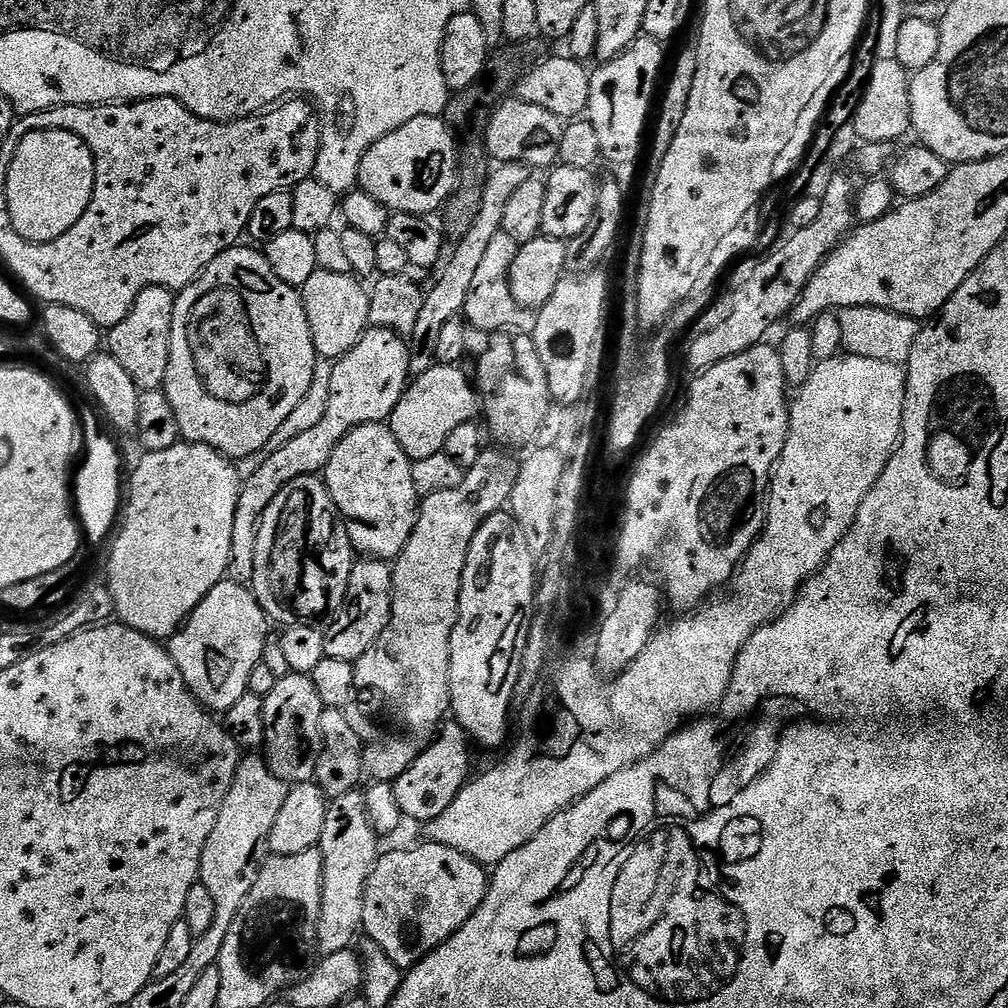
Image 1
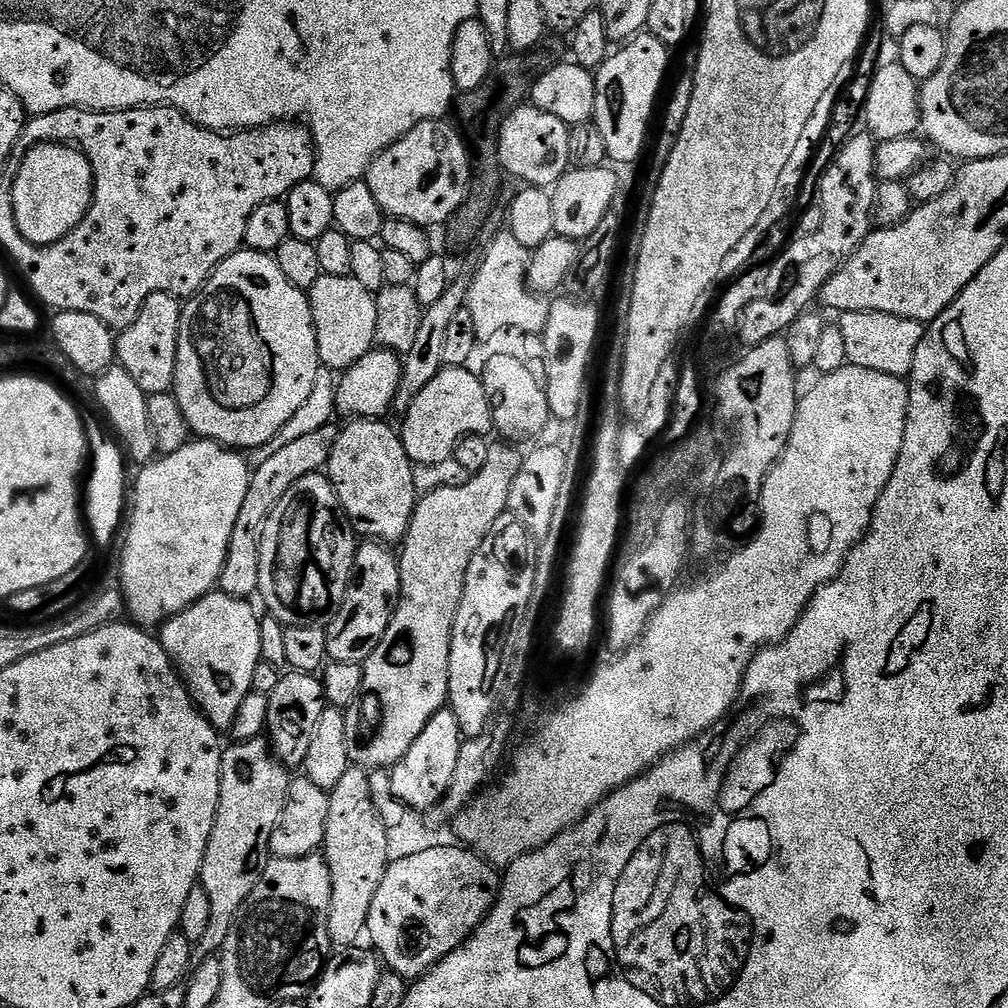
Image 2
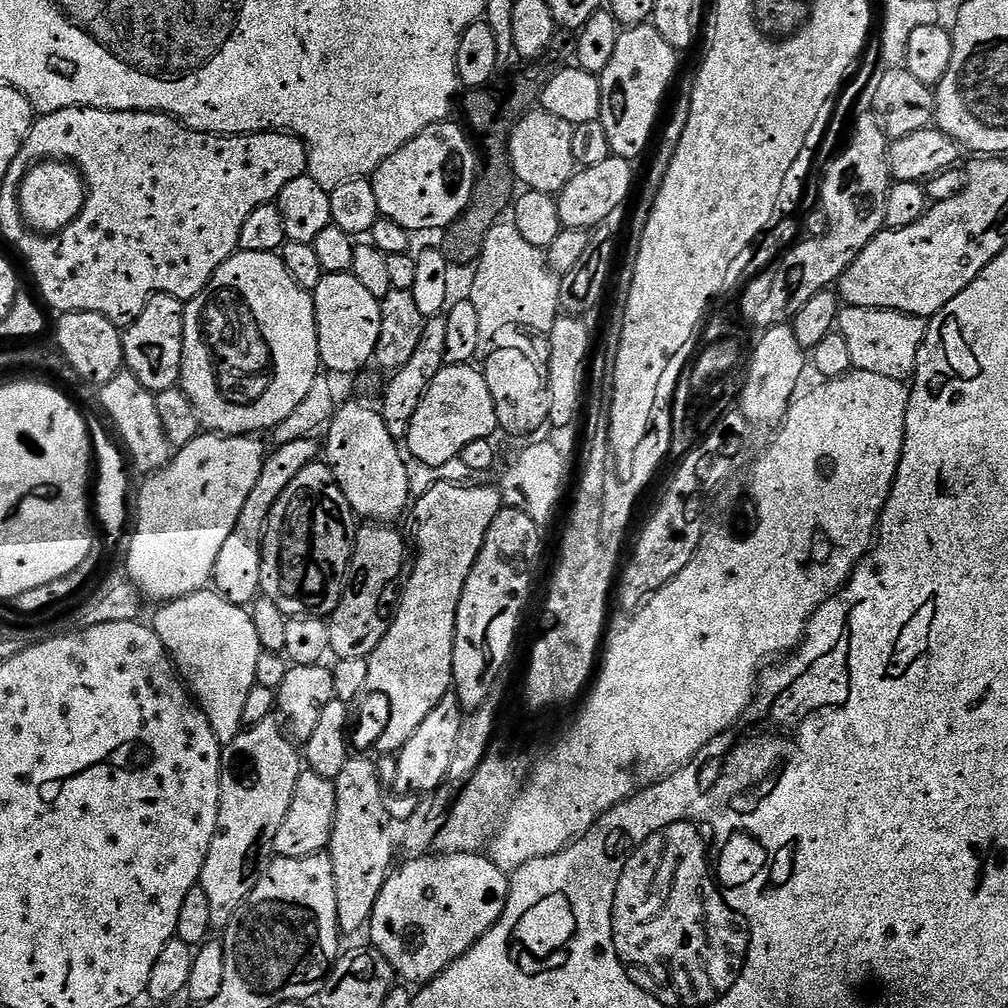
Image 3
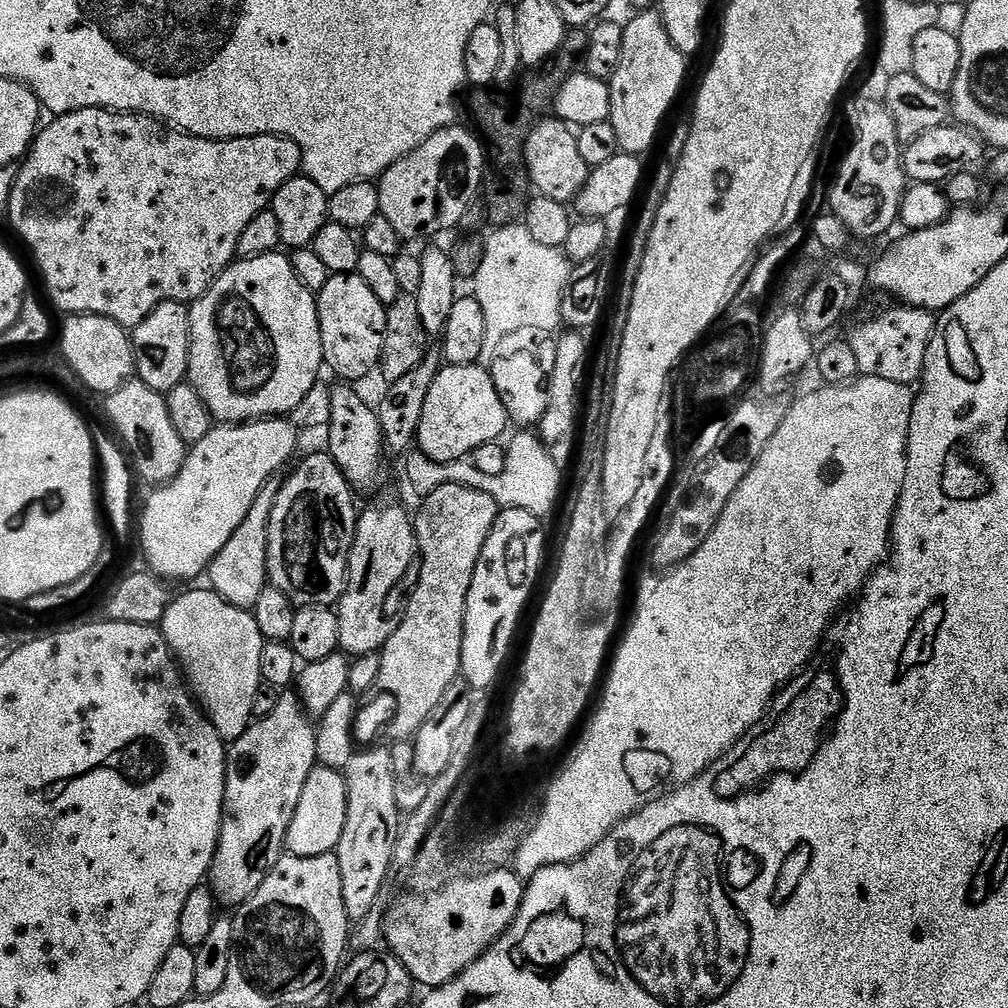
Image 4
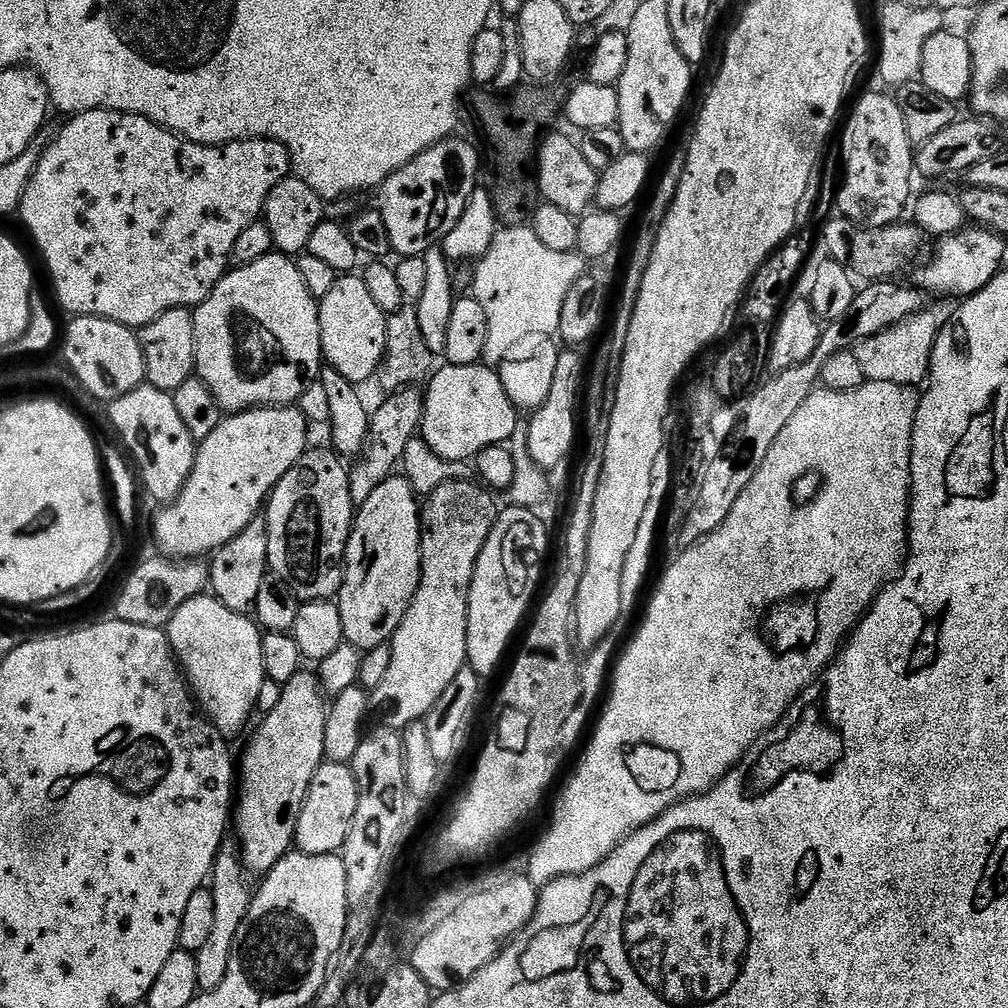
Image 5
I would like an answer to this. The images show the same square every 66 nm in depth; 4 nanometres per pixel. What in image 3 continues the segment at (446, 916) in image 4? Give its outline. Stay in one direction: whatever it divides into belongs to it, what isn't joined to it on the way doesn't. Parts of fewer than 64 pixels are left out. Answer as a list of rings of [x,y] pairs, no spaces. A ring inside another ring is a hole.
[[[446,853],[427,854],[407,859],[406,864],[389,872],[388,881],[374,902],[372,919],[366,932],[372,935],[371,947],[376,948],[390,962],[397,977],[409,985],[423,986],[442,975],[468,948],[474,947],[482,937],[502,918],[508,901],[509,873],[498,870],[494,862],[484,854]]]

